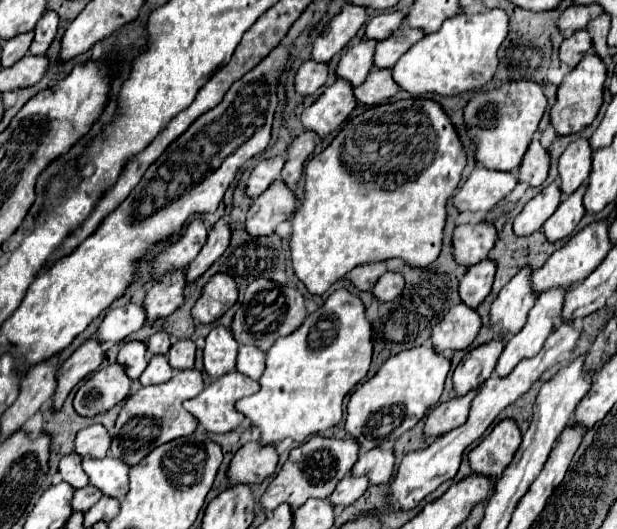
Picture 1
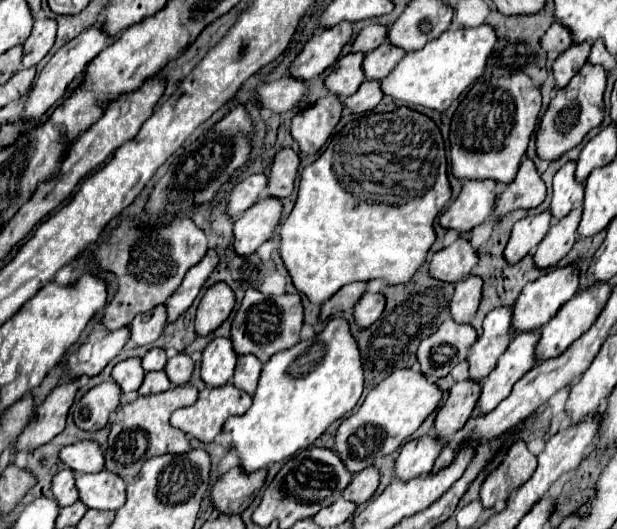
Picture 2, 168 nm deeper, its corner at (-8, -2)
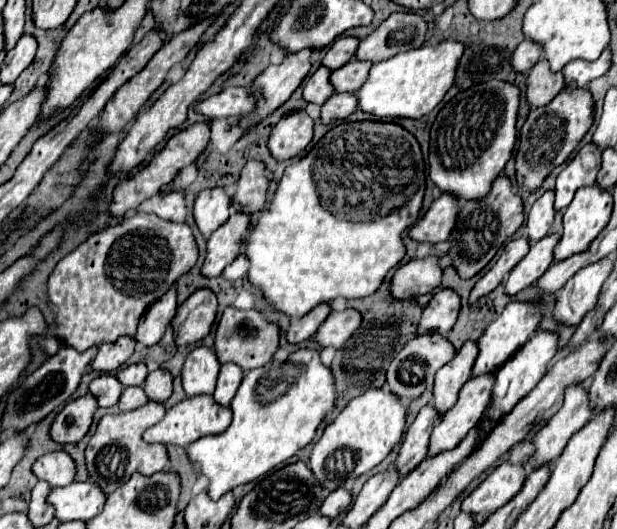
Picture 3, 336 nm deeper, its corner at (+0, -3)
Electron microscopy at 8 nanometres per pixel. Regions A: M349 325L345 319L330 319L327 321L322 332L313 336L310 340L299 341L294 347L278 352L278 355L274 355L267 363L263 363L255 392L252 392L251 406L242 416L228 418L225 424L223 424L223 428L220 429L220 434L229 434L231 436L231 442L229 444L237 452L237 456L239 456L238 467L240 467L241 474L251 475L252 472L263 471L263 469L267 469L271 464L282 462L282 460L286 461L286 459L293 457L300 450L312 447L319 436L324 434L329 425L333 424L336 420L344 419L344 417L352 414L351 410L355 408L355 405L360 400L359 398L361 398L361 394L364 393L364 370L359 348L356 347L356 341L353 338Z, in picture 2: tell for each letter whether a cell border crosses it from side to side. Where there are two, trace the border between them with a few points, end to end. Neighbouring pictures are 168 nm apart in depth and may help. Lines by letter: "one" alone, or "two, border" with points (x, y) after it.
A: one

